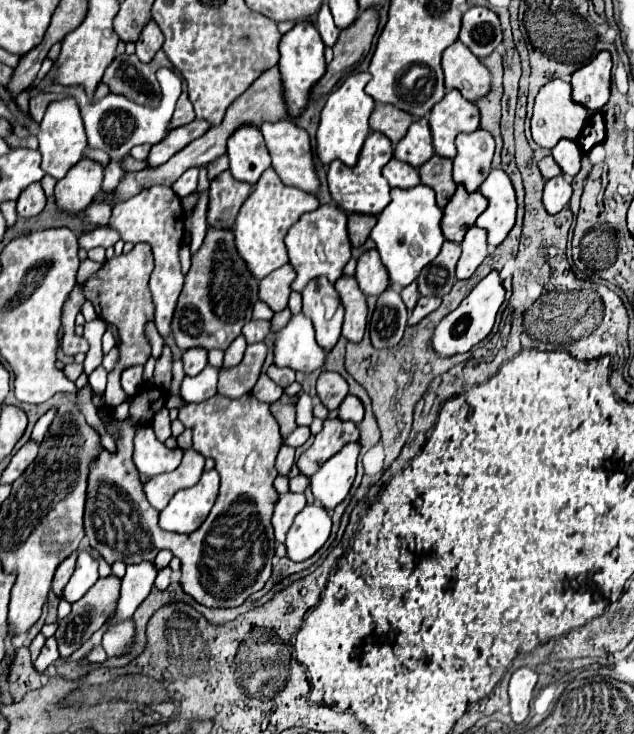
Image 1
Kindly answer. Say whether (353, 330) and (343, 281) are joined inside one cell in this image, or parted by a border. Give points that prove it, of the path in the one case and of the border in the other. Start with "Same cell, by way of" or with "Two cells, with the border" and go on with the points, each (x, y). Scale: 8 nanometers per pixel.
Same cell, by way of (355, 305)

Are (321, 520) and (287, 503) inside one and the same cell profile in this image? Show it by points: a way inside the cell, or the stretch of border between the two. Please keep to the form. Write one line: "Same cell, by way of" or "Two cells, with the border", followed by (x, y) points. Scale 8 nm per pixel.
Two cells, with the border (285, 543), (286, 536), (288, 535), (290, 528), (292, 527), (294, 518), (306, 507), (307, 504)

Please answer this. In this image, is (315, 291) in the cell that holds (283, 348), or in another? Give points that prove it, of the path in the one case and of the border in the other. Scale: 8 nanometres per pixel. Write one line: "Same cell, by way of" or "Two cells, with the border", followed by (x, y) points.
Two cells, with the border (301, 313), (304, 313), (312, 321), (313, 329), (315, 330), (316, 342), (318, 342), (320, 346), (323, 346), (326, 350), (329, 351)

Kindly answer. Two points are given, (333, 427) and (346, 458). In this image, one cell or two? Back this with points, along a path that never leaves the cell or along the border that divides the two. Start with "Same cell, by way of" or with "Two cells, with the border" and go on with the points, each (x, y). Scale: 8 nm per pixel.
Two cells, with the border (310, 477), (312, 477), (332, 456), (334, 456), (334, 454), (337, 454), (342, 449), (342, 446), (347, 445), (348, 442), (356, 441), (359, 439)

